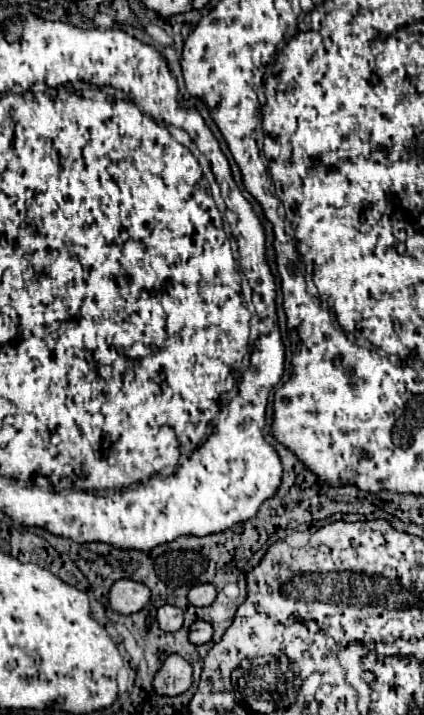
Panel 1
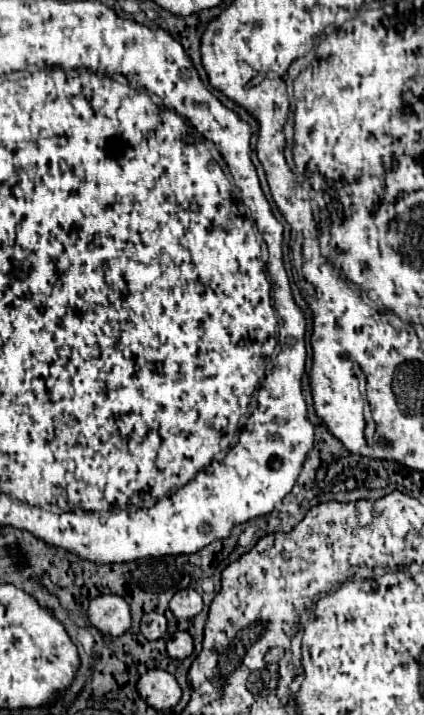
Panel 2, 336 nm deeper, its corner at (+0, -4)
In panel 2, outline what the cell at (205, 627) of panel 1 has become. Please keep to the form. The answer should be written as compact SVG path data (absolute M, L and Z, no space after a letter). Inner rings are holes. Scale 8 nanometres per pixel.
M176 632L170 640L168 640L168 654L172 658L184 660L194 652L194 640L188 632Z

